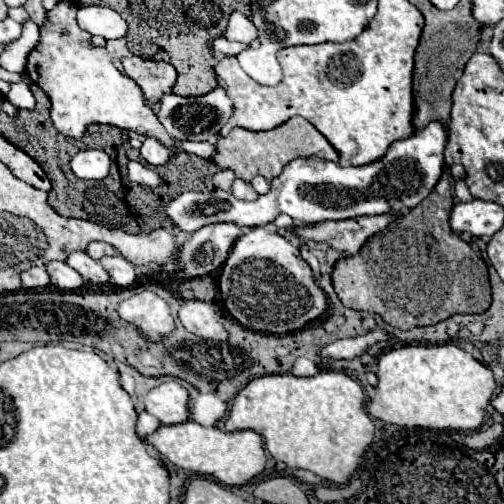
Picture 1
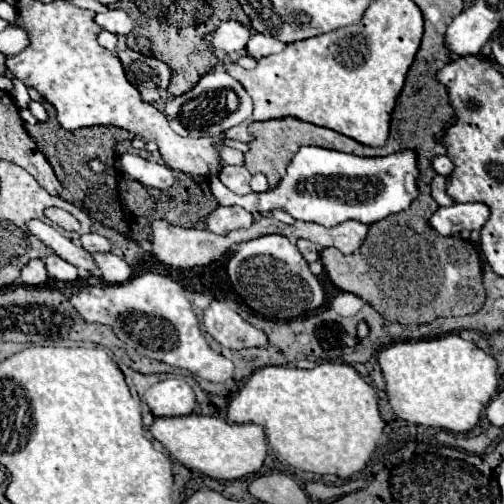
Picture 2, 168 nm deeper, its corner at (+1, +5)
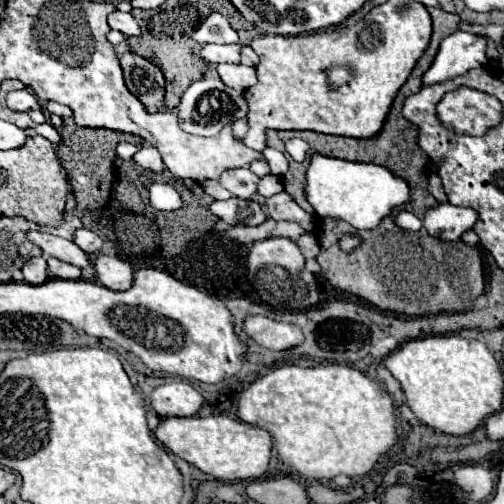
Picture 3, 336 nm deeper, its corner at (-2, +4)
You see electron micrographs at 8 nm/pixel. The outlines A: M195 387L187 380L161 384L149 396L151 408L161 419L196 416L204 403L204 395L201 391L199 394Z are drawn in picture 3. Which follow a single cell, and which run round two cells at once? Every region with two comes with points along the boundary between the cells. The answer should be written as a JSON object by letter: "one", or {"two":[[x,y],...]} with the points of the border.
{"A":"one"}

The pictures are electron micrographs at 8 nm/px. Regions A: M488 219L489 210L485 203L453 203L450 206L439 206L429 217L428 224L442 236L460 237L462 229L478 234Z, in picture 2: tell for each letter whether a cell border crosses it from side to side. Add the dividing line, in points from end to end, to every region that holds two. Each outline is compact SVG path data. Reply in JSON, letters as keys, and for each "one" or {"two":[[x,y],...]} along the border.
{"A":"one"}

